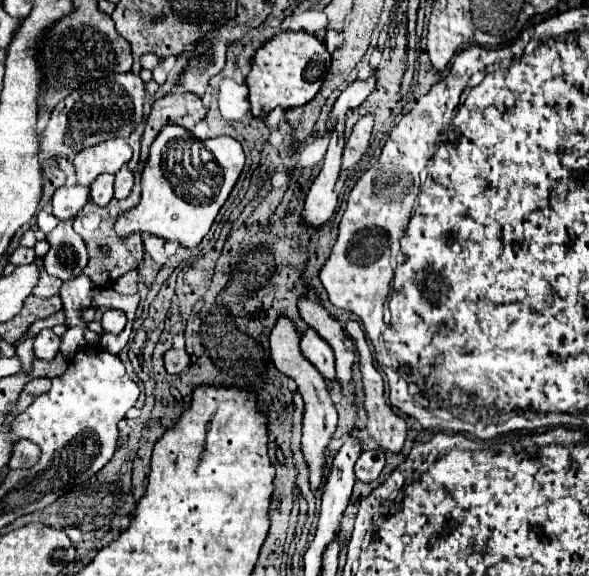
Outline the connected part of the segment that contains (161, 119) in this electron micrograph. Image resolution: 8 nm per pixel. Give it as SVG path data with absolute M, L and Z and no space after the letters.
M174 90L168 96L156 100L146 118L146 130L144 130L144 138L142 138L142 156L140 158L142 160L148 158L148 148L162 126L180 124L180 126L192 130L194 124L198 120L202 120L204 116L206 116L206 108L198 94Z

